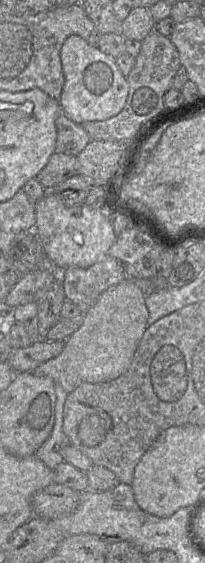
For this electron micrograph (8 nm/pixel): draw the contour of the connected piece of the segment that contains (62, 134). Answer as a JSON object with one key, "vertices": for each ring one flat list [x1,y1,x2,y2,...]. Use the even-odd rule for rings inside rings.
{"vertices":[[60,112,56,118,56,151,77,156,90,142,90,137,81,124]]}

